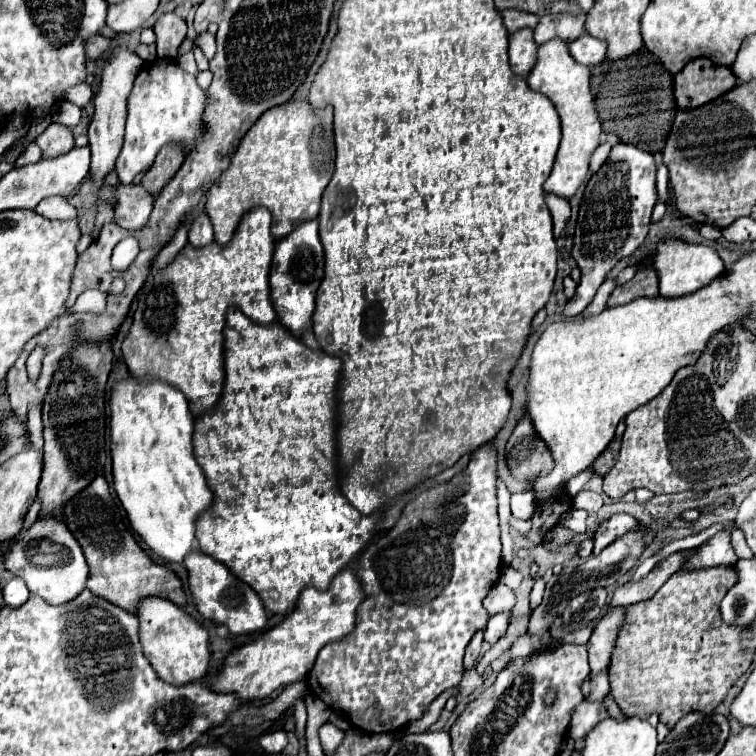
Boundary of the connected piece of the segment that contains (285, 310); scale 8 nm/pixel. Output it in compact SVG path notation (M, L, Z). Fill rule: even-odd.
M302 222L286 238L280 238L274 248L272 268L270 268L270 298L278 320L294 334L300 336L312 324L316 290L324 278L324 248L318 236L318 222Z

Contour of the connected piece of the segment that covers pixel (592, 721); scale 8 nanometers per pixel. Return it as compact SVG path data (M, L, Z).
M582 702L574 708L574 714L570 718L570 726L568 726L568 734L572 740L582 740L592 726L596 726L600 720L604 720L608 716L608 712L604 710L602 702Z

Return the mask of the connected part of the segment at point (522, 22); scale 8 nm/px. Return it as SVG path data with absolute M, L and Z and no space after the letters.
M504 10L502 14L502 22L508 30L508 34L520 30L520 28L534 28L538 24L538 16L536 14L528 14L528 12L518 12L518 10Z

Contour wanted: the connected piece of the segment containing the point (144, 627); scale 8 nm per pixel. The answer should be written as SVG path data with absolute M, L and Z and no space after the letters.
M144 598L144 602L138 604L136 618L142 650L160 678L174 686L182 686L200 680L208 672L210 664L208 632L188 612L184 612L170 600Z

